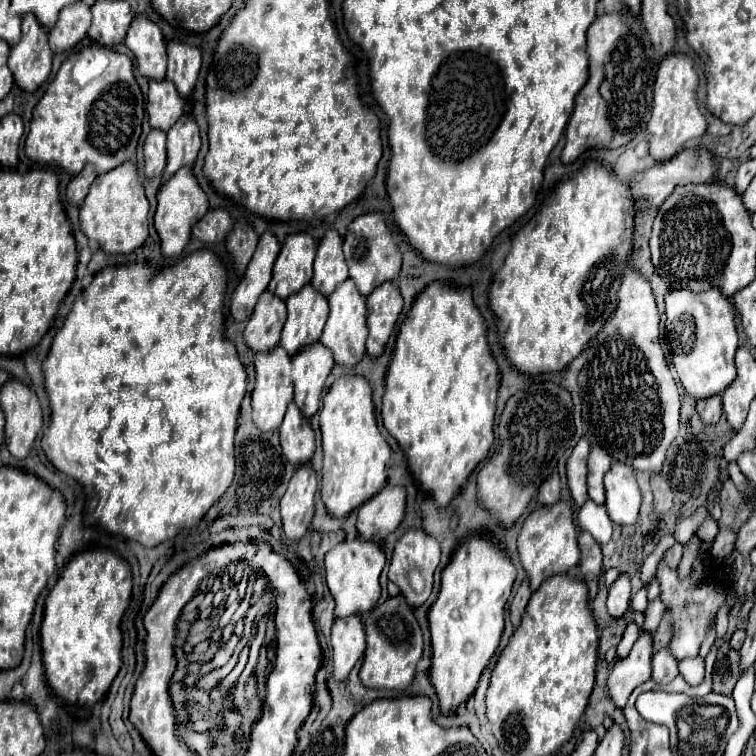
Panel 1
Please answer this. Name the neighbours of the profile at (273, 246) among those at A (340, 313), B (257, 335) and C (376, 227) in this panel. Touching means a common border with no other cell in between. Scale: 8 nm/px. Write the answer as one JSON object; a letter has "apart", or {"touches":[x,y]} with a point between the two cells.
{"A":"apart","B":{"touches":[255,304]},"C":"apart"}

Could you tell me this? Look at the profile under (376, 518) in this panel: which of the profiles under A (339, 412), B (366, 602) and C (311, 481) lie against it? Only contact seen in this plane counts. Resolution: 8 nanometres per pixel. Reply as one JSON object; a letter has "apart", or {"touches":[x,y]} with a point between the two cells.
{"A":{"touches":[372,496]},"B":{"touches":[369,539]},"C":"apart"}

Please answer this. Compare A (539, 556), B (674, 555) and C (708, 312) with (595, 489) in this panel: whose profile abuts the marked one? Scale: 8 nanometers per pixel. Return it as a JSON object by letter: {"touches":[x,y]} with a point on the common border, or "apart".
{"A":"apart","B":"apart","C":"apart"}

